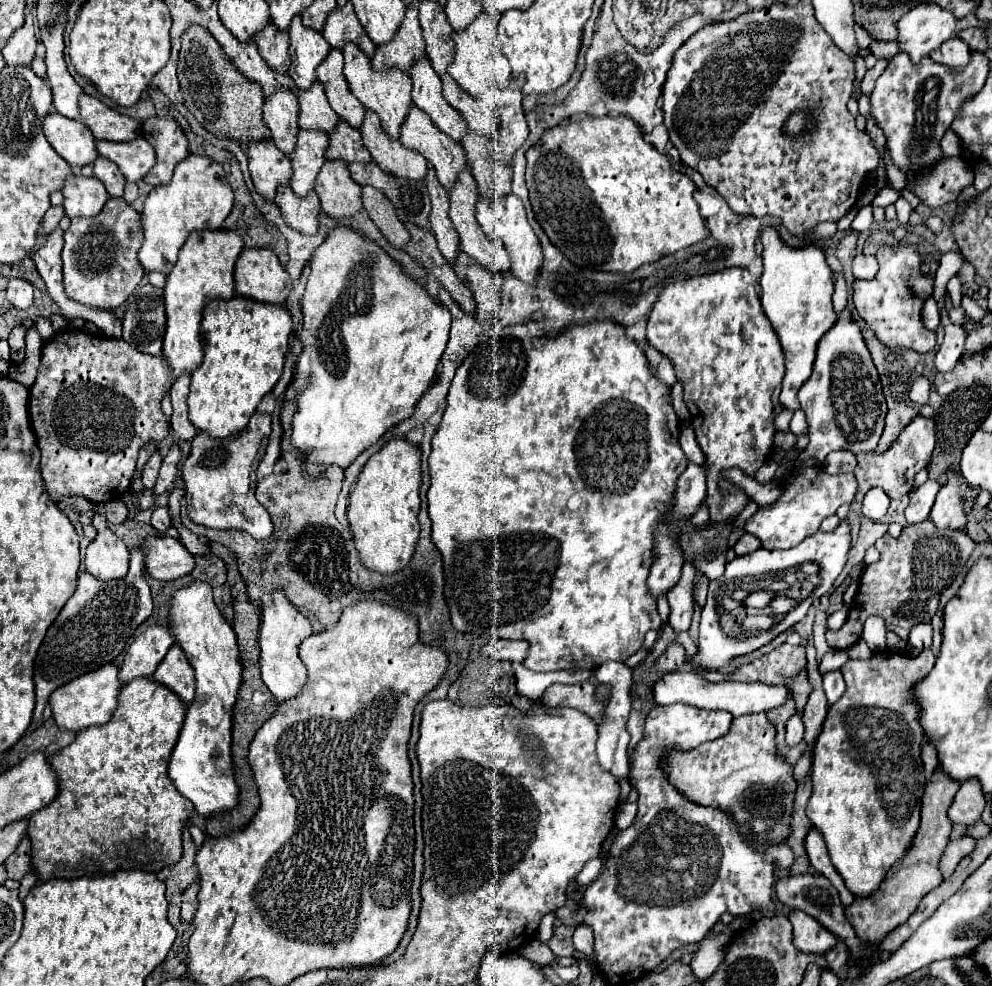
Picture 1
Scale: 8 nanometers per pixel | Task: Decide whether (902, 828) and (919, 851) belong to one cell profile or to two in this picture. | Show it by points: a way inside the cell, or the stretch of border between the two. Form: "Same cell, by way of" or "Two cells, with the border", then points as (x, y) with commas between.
Two cells, with the border (855, 897), (866, 897), (873, 894), (880, 887), (888, 870), (904, 857), (920, 825), (922, 796), (926, 787)

